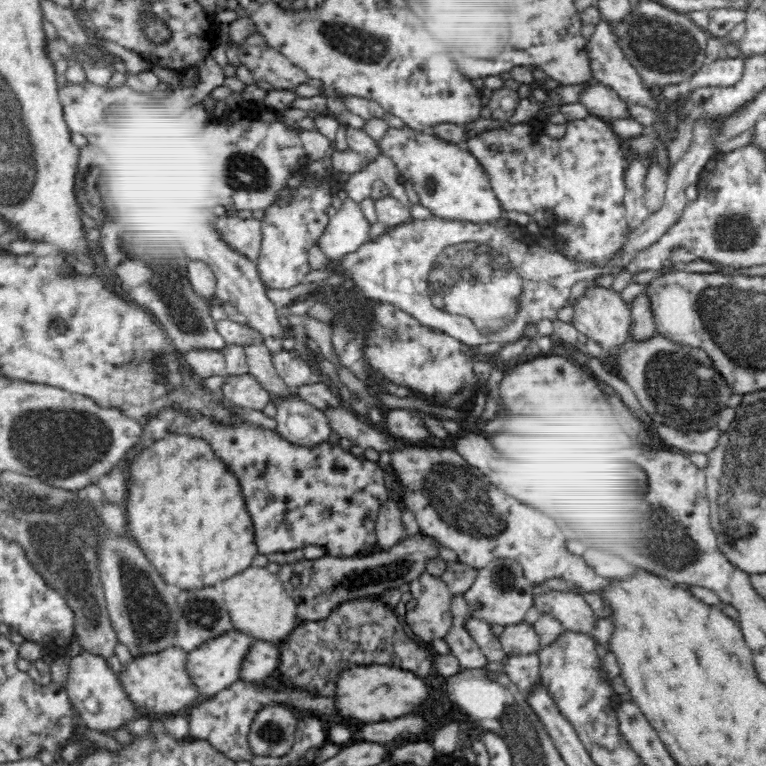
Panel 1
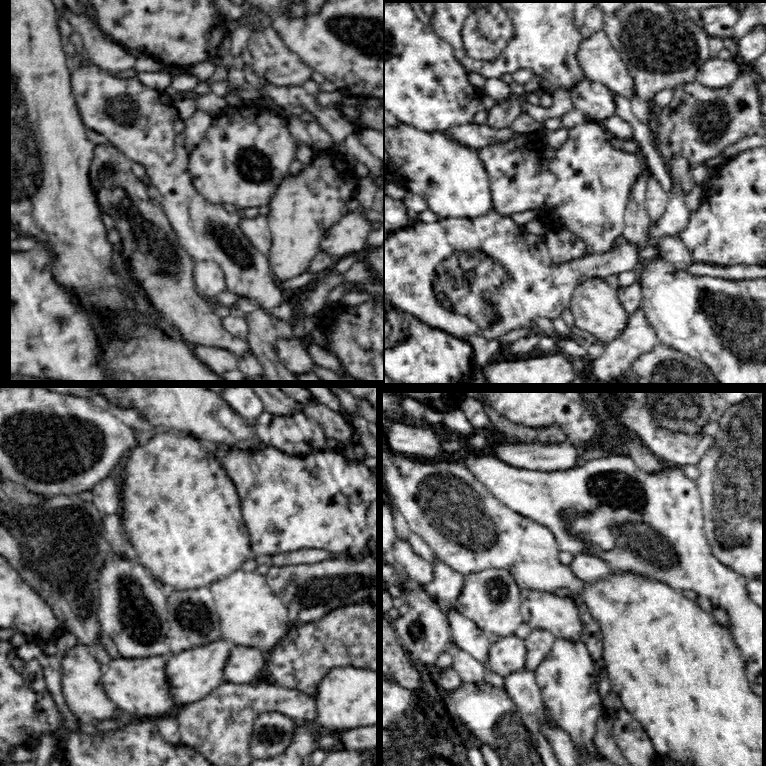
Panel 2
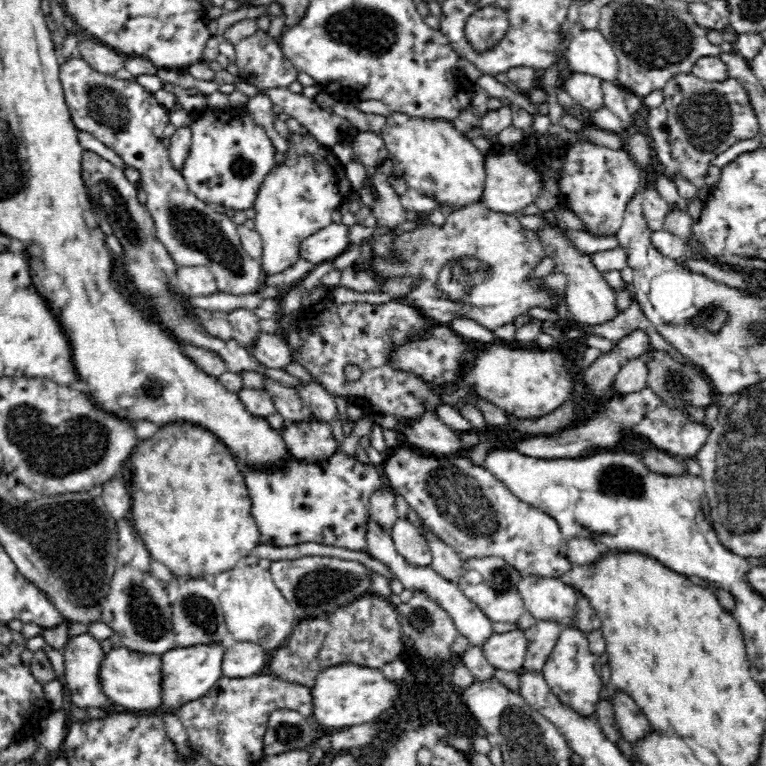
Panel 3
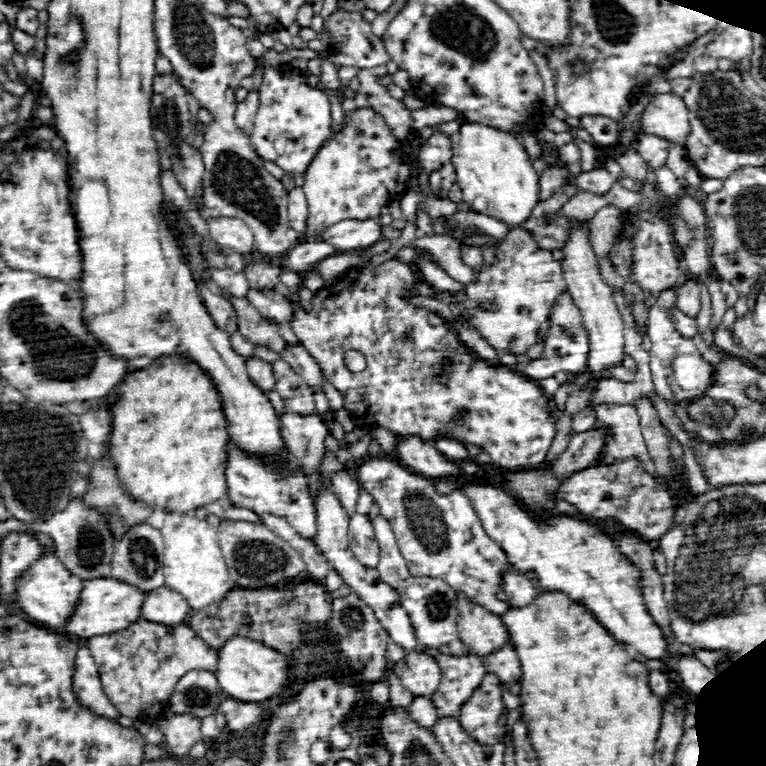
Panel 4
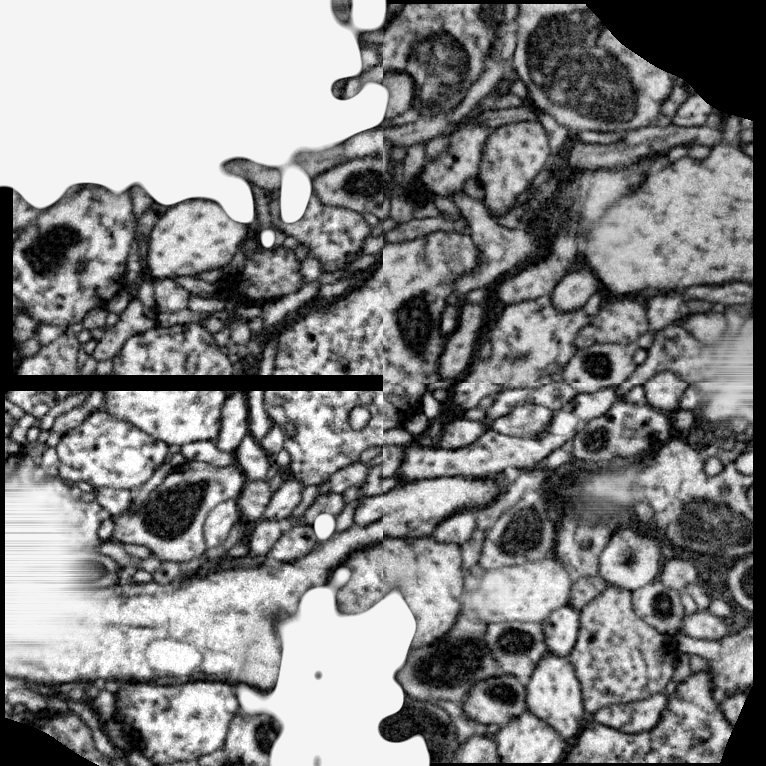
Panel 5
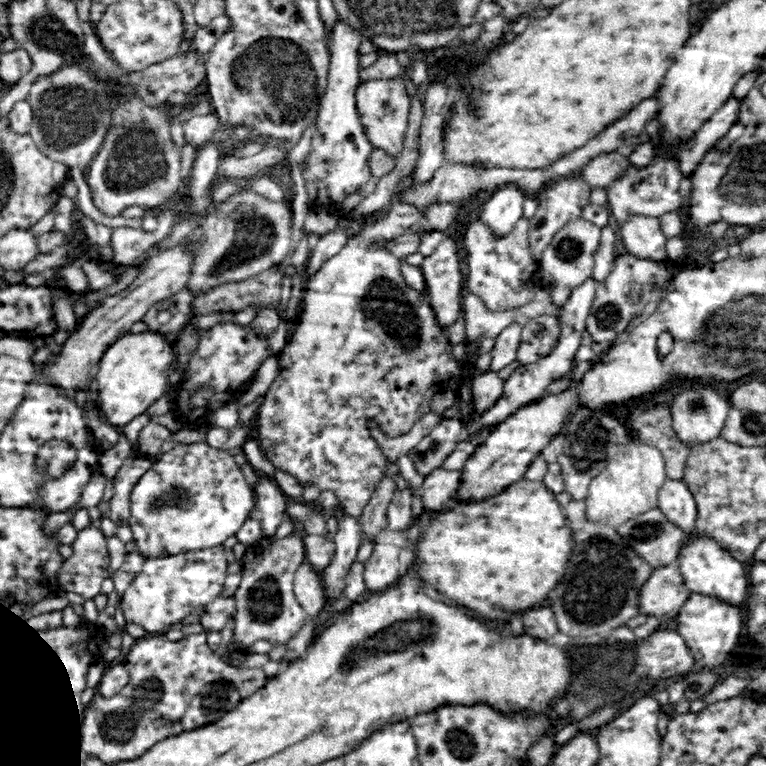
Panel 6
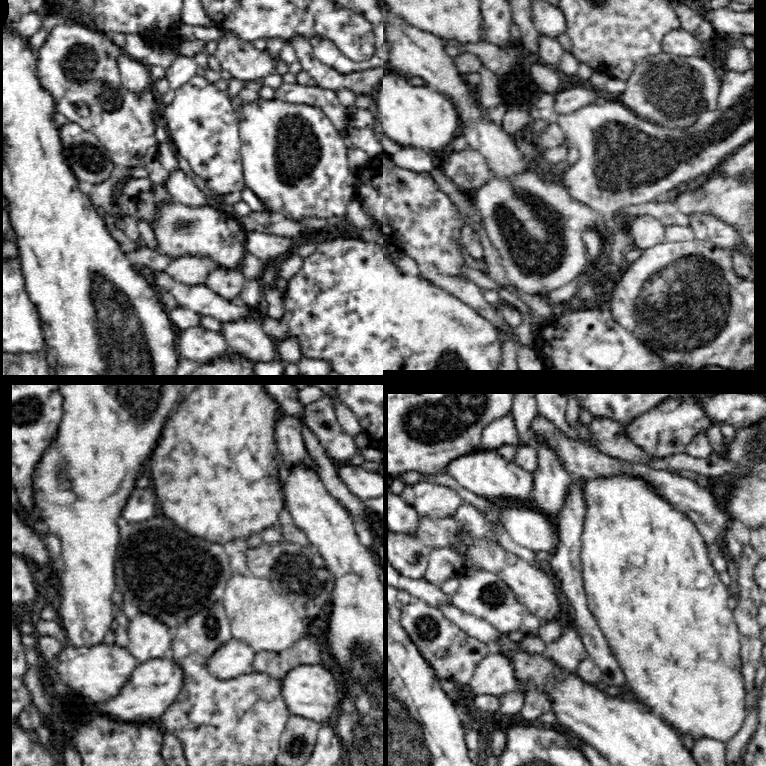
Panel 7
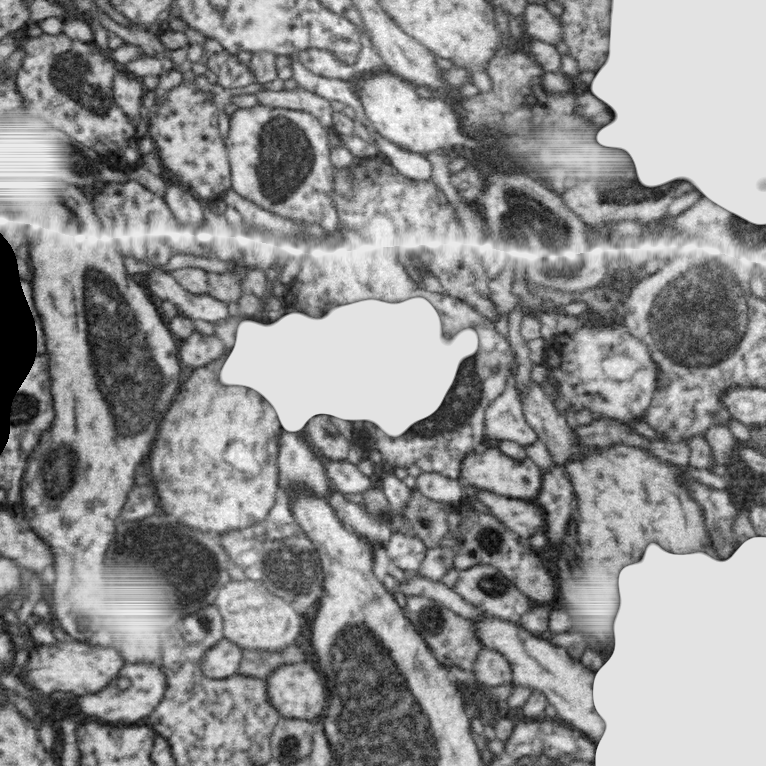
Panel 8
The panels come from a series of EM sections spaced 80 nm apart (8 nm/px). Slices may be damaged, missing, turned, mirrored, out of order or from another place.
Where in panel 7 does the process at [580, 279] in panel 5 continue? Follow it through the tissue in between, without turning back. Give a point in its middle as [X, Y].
[531, 529]

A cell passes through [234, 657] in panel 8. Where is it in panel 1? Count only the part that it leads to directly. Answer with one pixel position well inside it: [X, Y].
[264, 659]

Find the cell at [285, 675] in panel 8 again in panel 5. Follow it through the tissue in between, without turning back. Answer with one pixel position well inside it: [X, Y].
[629, 560]

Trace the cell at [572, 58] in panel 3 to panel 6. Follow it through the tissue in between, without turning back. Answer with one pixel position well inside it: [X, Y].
[14, 250]

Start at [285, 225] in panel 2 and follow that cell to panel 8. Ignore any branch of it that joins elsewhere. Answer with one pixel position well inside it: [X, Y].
[280, 158]

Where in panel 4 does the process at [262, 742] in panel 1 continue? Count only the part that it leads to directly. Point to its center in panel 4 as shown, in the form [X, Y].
[198, 695]

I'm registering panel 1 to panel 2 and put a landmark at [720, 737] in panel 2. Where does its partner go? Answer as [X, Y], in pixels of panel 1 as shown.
[725, 727]

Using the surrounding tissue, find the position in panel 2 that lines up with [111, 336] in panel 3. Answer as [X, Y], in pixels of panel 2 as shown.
[122, 333]

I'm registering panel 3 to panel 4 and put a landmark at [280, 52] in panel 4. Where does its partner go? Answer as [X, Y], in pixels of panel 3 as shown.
[192, 94]

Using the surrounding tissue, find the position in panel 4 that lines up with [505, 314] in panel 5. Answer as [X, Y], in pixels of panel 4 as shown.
[473, 509]

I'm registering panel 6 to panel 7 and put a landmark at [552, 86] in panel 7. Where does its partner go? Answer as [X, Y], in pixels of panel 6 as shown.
[78, 243]

